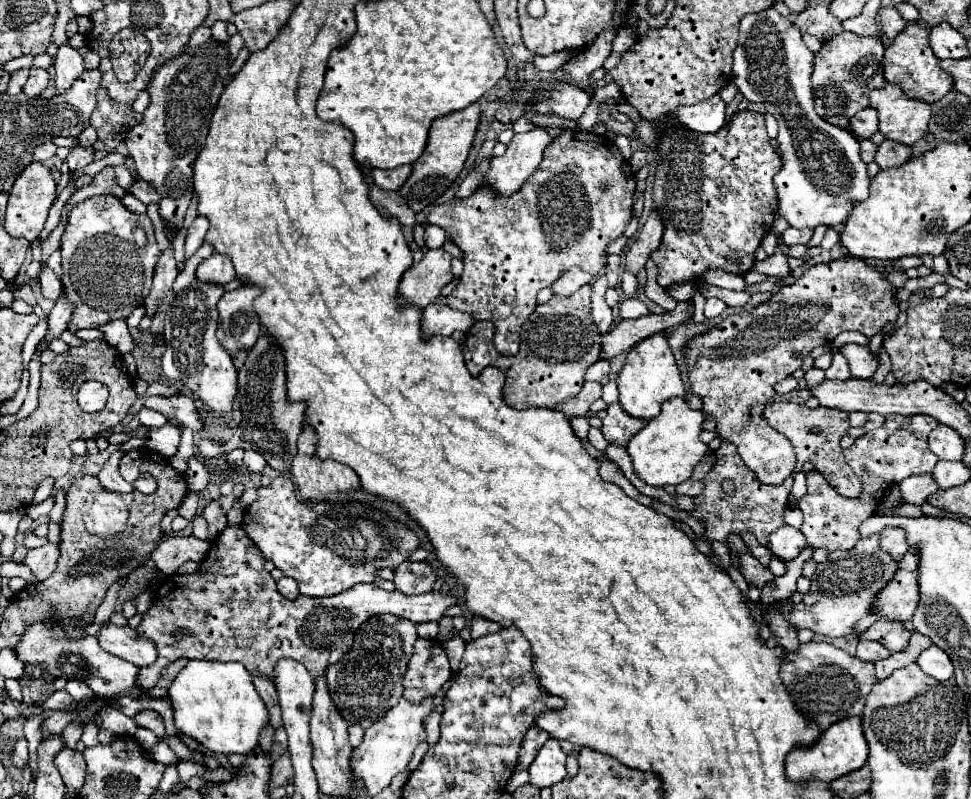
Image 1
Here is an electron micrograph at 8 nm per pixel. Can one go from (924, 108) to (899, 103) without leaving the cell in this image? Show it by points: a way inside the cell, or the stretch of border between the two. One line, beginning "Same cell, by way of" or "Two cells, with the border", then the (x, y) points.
Same cell, by way of (911, 111)

